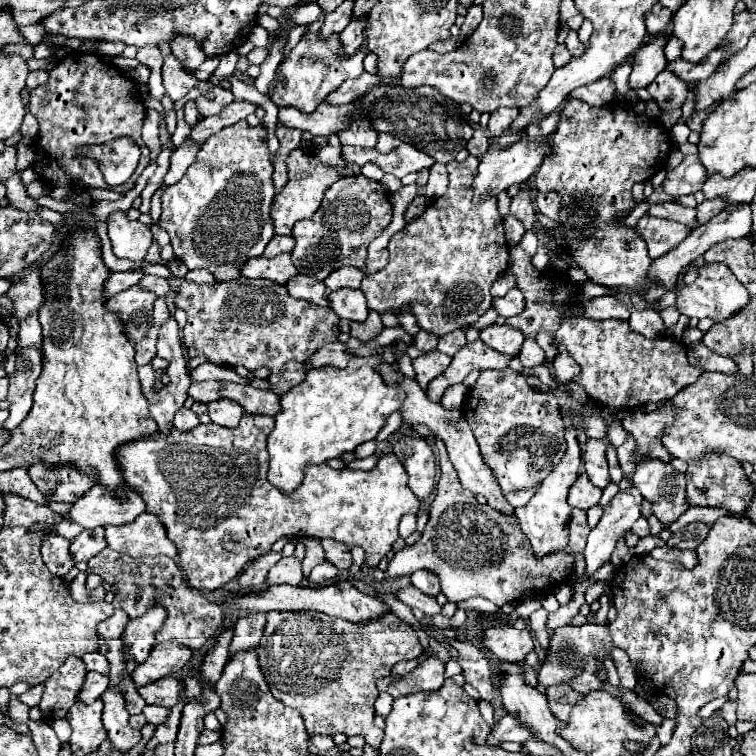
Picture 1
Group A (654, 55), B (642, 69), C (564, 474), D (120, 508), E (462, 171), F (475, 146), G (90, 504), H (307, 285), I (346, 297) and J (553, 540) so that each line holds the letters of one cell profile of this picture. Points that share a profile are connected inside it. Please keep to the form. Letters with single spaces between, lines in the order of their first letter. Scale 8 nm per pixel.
A B
C J
D G
E
F
H
I

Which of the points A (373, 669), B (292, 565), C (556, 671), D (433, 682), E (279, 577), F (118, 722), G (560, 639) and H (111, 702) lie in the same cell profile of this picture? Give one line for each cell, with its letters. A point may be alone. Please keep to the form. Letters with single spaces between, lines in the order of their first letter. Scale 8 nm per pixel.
A
B E
C G
D
F H

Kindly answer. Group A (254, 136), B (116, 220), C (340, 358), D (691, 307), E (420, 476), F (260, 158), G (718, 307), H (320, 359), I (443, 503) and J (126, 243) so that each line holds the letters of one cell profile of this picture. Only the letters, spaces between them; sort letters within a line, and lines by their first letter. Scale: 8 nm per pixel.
A F
B J
C H
D G
E
I

